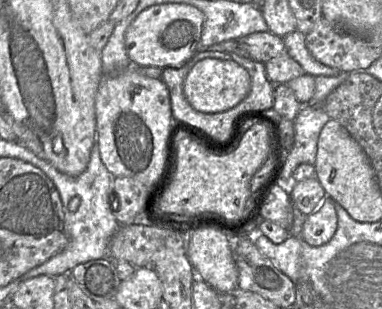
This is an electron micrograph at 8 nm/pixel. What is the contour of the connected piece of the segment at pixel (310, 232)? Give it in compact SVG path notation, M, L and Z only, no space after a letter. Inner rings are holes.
M326 196L320 206L306 216L300 237L310 246L322 246L335 234L337 221L335 201Z

